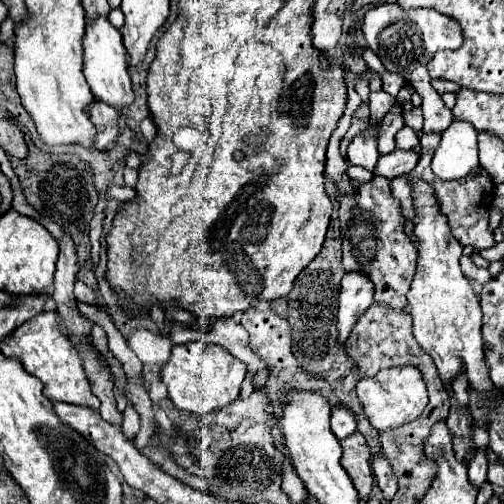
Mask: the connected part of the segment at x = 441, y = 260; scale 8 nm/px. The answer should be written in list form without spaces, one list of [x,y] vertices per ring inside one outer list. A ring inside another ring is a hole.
[[[411,179],[411,197],[413,197],[413,201],[415,201],[415,219],[413,219],[413,235],[415,235],[415,239],[417,239],[417,269],[415,269],[415,275],[413,275],[413,281],[411,281],[411,289],[409,289],[409,293],[407,293],[407,311],[411,313],[411,317],[413,317],[413,335],[415,335],[415,339],[417,339],[417,343],[433,357],[433,361],[435,361],[435,365],[437,365],[437,371],[439,371],[439,375],[441,375],[441,381],[443,381],[443,385],[447,387],[447,389],[451,389],[451,379],[459,373],[459,371],[465,371],[467,373],[467,377],[469,377],[469,383],[471,383],[471,387],[473,389],[477,389],[477,391],[481,391],[483,395],[491,395],[493,391],[495,391],[495,387],[493,387],[493,383],[491,383],[491,379],[489,379],[489,371],[487,371],[487,365],[483,363],[483,339],[481,339],[481,305],[479,305],[479,299],[475,297],[475,293],[473,293],[473,289],[471,289],[471,283],[469,283],[469,279],[463,275],[463,271],[461,271],[461,267],[459,267],[459,257],[461,257],[461,251],[463,251],[463,245],[451,235],[451,229],[449,229],[449,225],[447,225],[447,217],[439,211],[439,203],[437,203],[437,199],[435,199],[435,189],[431,189],[431,185],[429,183],[423,183],[423,181],[419,181],[419,179]]]

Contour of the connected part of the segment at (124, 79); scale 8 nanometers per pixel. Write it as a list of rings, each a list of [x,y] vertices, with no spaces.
[[[103,15],[89,23],[85,27],[83,35],[83,73],[87,77],[87,83],[97,99],[103,103],[121,109],[123,105],[129,105],[133,101],[133,89],[131,89],[131,79],[127,73],[127,63],[125,63],[125,47],[121,41],[119,29],[111,25],[111,21]]]

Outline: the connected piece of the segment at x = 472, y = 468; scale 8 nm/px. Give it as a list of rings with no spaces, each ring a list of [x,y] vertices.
[[[479,447],[475,451],[475,455],[471,457],[471,463],[467,465],[469,481],[473,485],[477,485],[477,487],[481,487],[485,483],[485,479],[487,479],[485,477],[487,475],[487,455],[485,455],[485,451],[487,451],[487,447]]]

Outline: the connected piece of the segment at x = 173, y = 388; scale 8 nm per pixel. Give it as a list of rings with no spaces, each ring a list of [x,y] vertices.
[[[191,341],[187,345],[173,347],[171,359],[161,371],[161,381],[167,385],[169,399],[175,403],[177,409],[191,413],[211,413],[227,407],[239,397],[245,373],[245,365],[223,347],[203,341]]]

